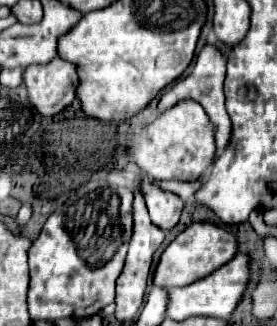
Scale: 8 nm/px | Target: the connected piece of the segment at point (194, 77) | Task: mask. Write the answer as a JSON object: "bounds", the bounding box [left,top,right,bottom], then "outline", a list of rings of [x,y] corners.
{"bounds":[159,45,231,151],"outline":[[[205,45],[201,49],[201,53],[197,55],[197,61],[189,73],[189,77],[185,77],[183,81],[177,81],[175,87],[171,87],[167,93],[163,93],[163,97],[159,99],[159,111],[175,105],[179,99],[203,99],[203,107],[205,113],[209,115],[209,119],[219,127],[219,149],[217,151],[225,151],[231,143],[231,121],[229,115],[225,111],[225,95],[223,95],[223,79],[225,79],[225,65],[227,65],[227,55],[221,53],[217,47],[213,45]]]}

